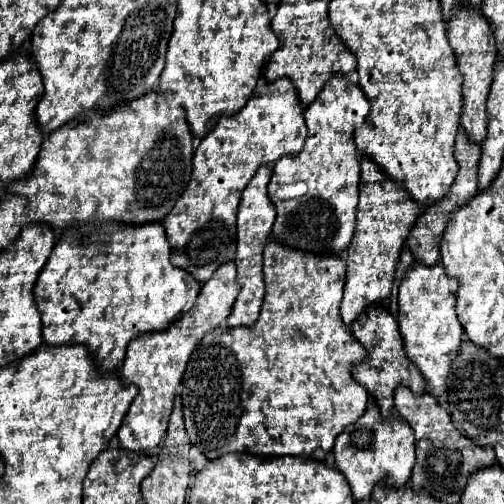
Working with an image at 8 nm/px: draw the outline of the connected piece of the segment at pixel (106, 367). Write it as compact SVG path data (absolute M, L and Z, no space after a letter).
M92 224L66 230L48 258L34 298L42 314L44 344L84 344L98 374L112 374L128 344L148 332L162 332L192 308L200 284L170 264L170 246L162 224Z

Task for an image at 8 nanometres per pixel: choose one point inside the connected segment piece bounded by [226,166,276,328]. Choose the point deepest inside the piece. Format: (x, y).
(256, 214)

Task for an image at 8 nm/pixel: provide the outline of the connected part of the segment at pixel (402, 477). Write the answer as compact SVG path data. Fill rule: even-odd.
M370 404L364 416L350 424L334 442L334 460L336 468L344 474L350 484L350 490L356 500L364 500L372 494L376 484L384 484L388 488L404 488L410 480L414 468L414 432L402 418L382 420L378 406Z

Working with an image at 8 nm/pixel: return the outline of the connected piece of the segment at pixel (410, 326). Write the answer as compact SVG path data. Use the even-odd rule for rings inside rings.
M416 264L406 272L398 294L398 306L400 306L398 326L404 338L406 356L422 372L428 384L428 392L436 400L446 398L448 374L452 372L452 362L456 360L456 354L464 342L462 340L464 328L458 322L454 310L456 290L458 290L458 282L446 276L442 264L434 264L434 266Z

